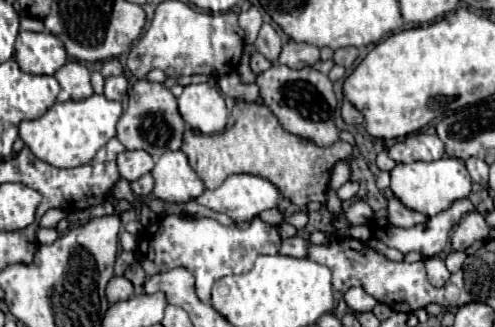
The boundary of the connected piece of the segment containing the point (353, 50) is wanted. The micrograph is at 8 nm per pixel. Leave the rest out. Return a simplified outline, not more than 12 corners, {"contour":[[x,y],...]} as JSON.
{"contour":[[343,47],[335,51],[337,65],[351,67],[359,49]]}

